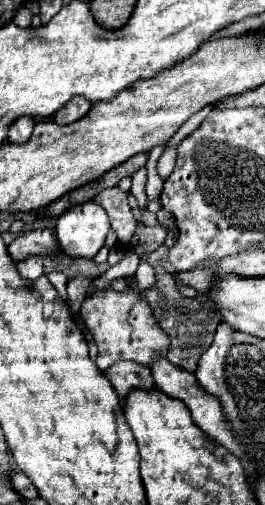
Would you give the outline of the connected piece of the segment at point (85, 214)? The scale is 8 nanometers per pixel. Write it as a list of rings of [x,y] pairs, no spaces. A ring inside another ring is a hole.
[[[94,200],[78,204],[58,216],[56,236],[60,248],[70,258],[94,258],[96,252],[104,246],[110,222],[106,210]]]

